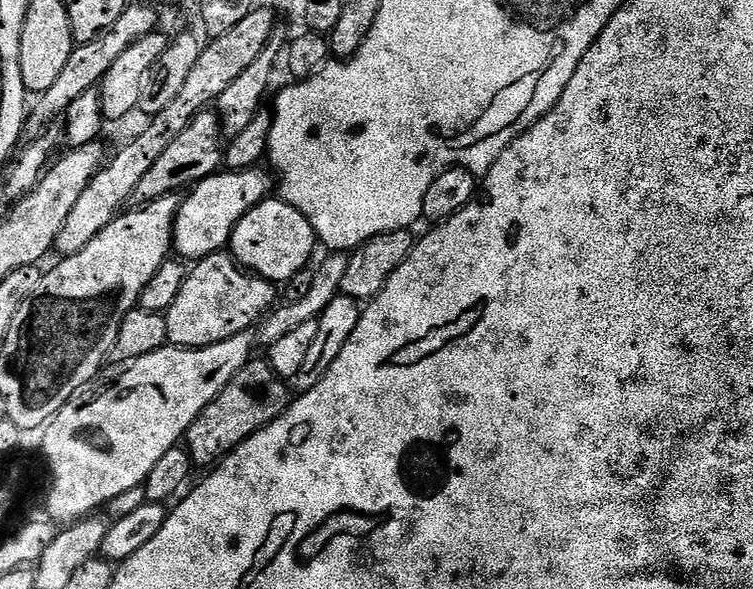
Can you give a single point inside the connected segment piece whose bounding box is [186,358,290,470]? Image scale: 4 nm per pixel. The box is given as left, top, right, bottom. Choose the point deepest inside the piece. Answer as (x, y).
(256, 397)

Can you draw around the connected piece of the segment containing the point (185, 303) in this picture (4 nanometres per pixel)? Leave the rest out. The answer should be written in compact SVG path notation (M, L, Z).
M227 251L215 252L205 260L195 261L185 275L182 290L178 290L178 298L174 298L174 306L170 306L166 313L169 341L178 348L205 348L234 338L234 334L255 329L273 311L277 303L276 296L278 300L277 285L271 280L249 274Z

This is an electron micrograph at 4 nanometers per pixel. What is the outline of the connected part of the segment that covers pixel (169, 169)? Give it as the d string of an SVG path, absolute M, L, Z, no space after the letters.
M212 110L199 112L190 122L190 126L186 126L186 130L182 130L182 135L178 138L178 142L173 142L162 153L162 158L158 158L158 162L154 162L154 166L148 171L146 178L142 178L142 182L138 182L138 190L134 190L131 203L136 206L143 206L163 196L179 193L181 191L179 188L184 188L183 190L191 189L198 181L205 180L208 176L215 176L221 164L222 133L220 130L220 118Z

